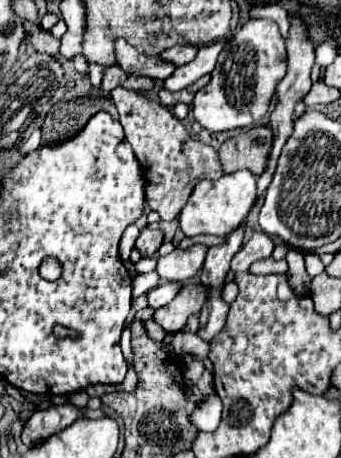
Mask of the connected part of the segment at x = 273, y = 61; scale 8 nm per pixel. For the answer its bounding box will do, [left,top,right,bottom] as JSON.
[192,19,286,131]

